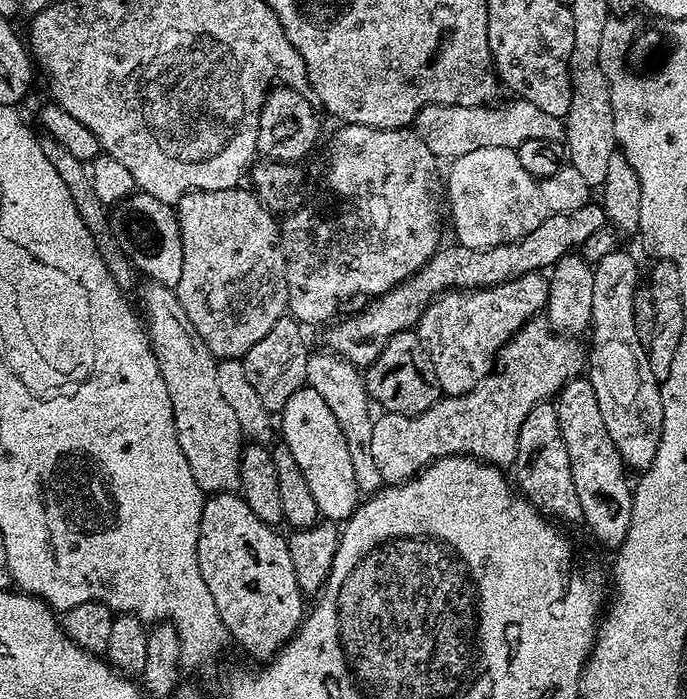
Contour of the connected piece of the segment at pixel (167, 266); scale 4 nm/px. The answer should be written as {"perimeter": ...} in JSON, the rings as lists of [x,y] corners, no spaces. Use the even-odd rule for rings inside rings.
{"perimeter":[[[137,190],[126,199],[111,205],[108,224],[112,228],[112,237],[116,239],[118,246],[124,251],[137,273],[144,275],[145,272],[149,281],[175,289],[178,278],[182,278],[182,234],[180,224],[176,221],[176,210],[173,205]]]}

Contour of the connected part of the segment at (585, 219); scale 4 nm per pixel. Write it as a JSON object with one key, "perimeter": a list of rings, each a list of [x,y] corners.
{"perimeter":[[[585,202],[581,208],[575,208],[569,212],[553,212],[536,230],[526,234],[521,240],[512,241],[509,244],[494,246],[490,249],[468,249],[460,243],[453,243],[453,248],[441,247],[417,272],[408,280],[404,280],[396,288],[391,288],[389,292],[383,292],[379,298],[372,298],[367,301],[368,306],[364,312],[357,316],[348,316],[337,319],[329,323],[323,329],[324,340],[327,351],[335,352],[338,356],[343,356],[357,368],[364,370],[368,365],[374,363],[378,354],[394,338],[394,334],[407,332],[415,329],[420,322],[420,315],[428,308],[429,304],[438,296],[443,296],[449,290],[471,290],[474,288],[493,288],[495,284],[501,284],[507,280],[516,280],[519,276],[525,276],[527,272],[538,272],[551,269],[553,264],[558,263],[563,256],[569,255],[573,250],[579,249],[580,245],[590,238],[590,234],[598,234],[608,224],[608,215],[604,212],[603,203]]]}

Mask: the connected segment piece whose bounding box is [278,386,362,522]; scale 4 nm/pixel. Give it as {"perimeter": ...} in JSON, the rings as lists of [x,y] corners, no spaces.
{"perimeter":[[[305,386],[290,394],[290,402],[278,414],[278,432],[284,435],[282,443],[290,446],[294,462],[302,469],[321,517],[328,522],[348,521],[362,502],[362,494],[358,482],[354,482],[354,466],[350,463],[350,450],[346,450],[346,438],[338,430],[338,418],[330,414],[330,406],[326,406],[318,390]]]}

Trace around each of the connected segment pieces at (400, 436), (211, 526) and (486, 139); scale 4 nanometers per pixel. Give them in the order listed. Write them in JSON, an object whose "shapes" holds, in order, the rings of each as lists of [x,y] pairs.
{"shapes":[[[[533,318],[508,339],[508,343],[500,349],[492,371],[469,392],[463,392],[460,396],[444,396],[437,404],[430,406],[430,410],[417,416],[403,416],[397,412],[377,415],[372,422],[374,435],[370,442],[370,454],[374,454],[381,481],[388,486],[399,486],[420,475],[433,460],[447,456],[470,456],[485,464],[495,464],[501,470],[511,469],[518,454],[522,422],[526,422],[530,410],[534,410],[536,404],[555,397],[569,380],[585,371],[586,348],[580,342],[579,339],[552,331],[547,319]]],[[[217,492],[205,499],[198,534],[198,570],[202,570],[202,582],[206,582],[206,586],[210,590],[210,598],[214,598],[214,606],[218,606],[218,614],[226,626],[229,637],[233,641],[237,640],[254,659],[261,660],[260,662],[271,660],[300,631],[301,623],[306,615],[306,604],[304,608],[306,600],[298,586],[298,578],[294,578],[294,562],[290,562],[287,539],[283,535],[280,537],[276,531],[277,529],[273,525],[262,522],[262,518],[258,518],[258,514],[254,514],[254,510],[250,510],[244,497],[236,492]]],[[[512,98],[509,104],[479,104],[478,106],[458,106],[457,104],[428,104],[416,116],[414,130],[430,146],[438,158],[455,158],[468,151],[488,146],[517,148],[530,138],[550,138],[563,140],[564,122],[561,117],[538,110],[534,102]]]]}

